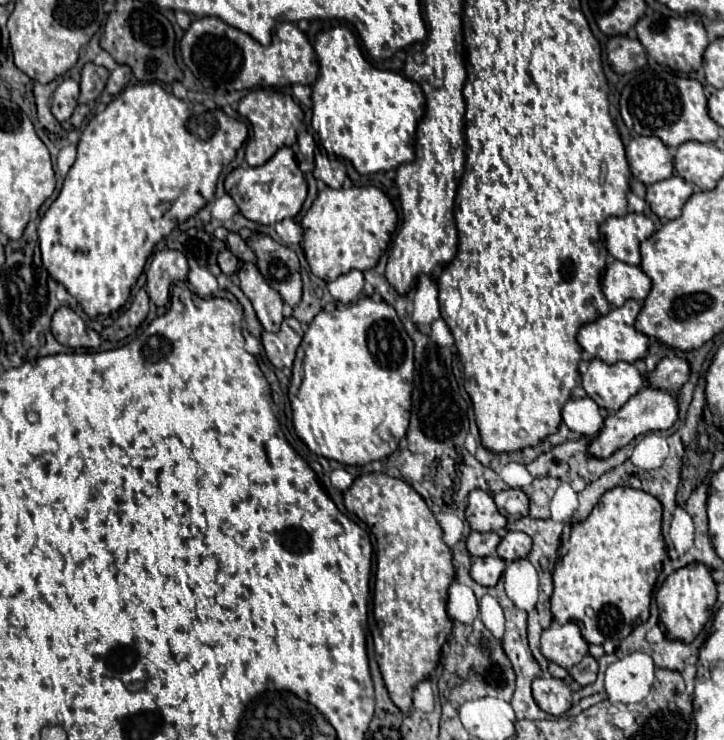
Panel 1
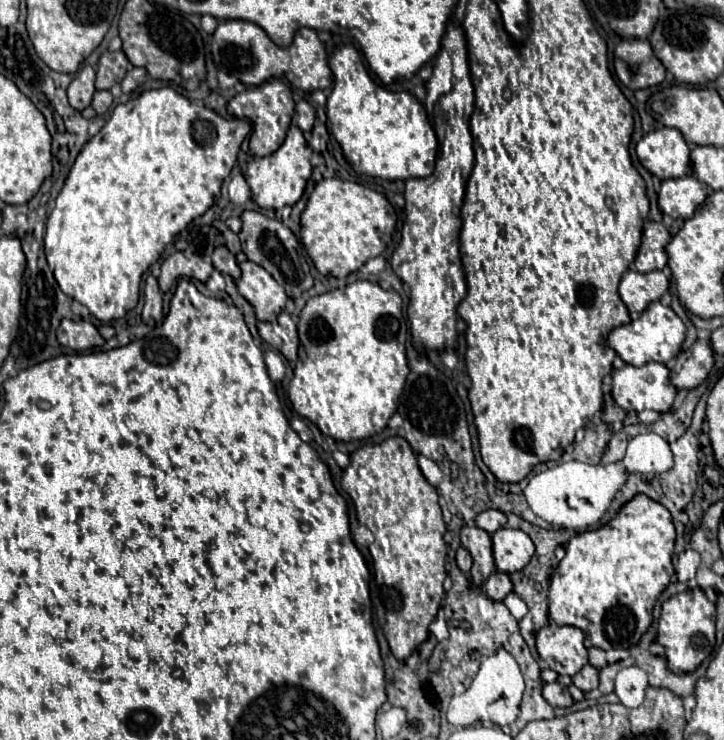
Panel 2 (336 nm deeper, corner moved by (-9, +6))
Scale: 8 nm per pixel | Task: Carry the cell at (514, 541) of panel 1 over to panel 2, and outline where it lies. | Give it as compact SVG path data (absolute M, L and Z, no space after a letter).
M497 529L495 533L491 533L491 541L497 571L503 571L507 575L523 569L535 553L533 541L519 529Z

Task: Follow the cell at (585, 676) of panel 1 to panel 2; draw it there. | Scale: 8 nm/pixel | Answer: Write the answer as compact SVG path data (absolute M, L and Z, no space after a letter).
M585 665L575 677L573 677L573 685L575 687L579 687L583 693L587 693L587 691L591 691L591 689L595 689L597 685L599 685L599 679L597 679L597 669L595 667L591 667L591 665Z

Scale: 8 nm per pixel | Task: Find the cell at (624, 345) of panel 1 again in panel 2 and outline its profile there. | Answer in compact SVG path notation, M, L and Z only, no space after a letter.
M655 301L655 303L651 303L647 307L647 311L639 319L631 321L631 323L627 323L623 327L613 329L609 333L609 337L607 337L607 345L611 349L615 349L617 355L625 363L635 365L635 367L641 367L641 365L651 363L651 361L669 363L671 359L675 359L679 355L679 351L681 351L681 345L685 341L685 335L687 335L687 327L679 319L679 315L671 307L665 307L659 301Z

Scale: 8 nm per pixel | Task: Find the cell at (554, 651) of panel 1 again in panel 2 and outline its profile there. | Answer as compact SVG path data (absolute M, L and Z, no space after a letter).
M551 621L537 633L537 653L549 669L557 671L559 675L573 677L589 663L583 641L585 635L581 629L559 627Z

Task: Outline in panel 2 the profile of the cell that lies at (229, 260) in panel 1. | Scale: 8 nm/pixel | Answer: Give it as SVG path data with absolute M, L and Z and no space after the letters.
M217 247L217 249L213 251L213 257L211 257L211 259L213 259L213 267L215 267L217 271L221 271L221 273L225 273L225 275L231 275L233 279L239 279L241 269L239 269L239 265L237 265L237 261L235 261L235 255L231 255L227 247Z

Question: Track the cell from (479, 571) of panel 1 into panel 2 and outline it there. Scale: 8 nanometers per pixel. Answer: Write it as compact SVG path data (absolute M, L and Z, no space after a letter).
M495 571L487 581L485 581L485 591L487 591L487 597L493 599L493 601L503 601L507 597L507 593L513 591L513 585L509 581L509 575L507 573L501 573L501 571Z

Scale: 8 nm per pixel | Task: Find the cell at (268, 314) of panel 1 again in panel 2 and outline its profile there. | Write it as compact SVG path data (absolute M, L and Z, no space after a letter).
M245 261L241 267L241 279L237 283L239 295L243 295L255 309L259 321L275 321L285 309L285 289L257 263Z

